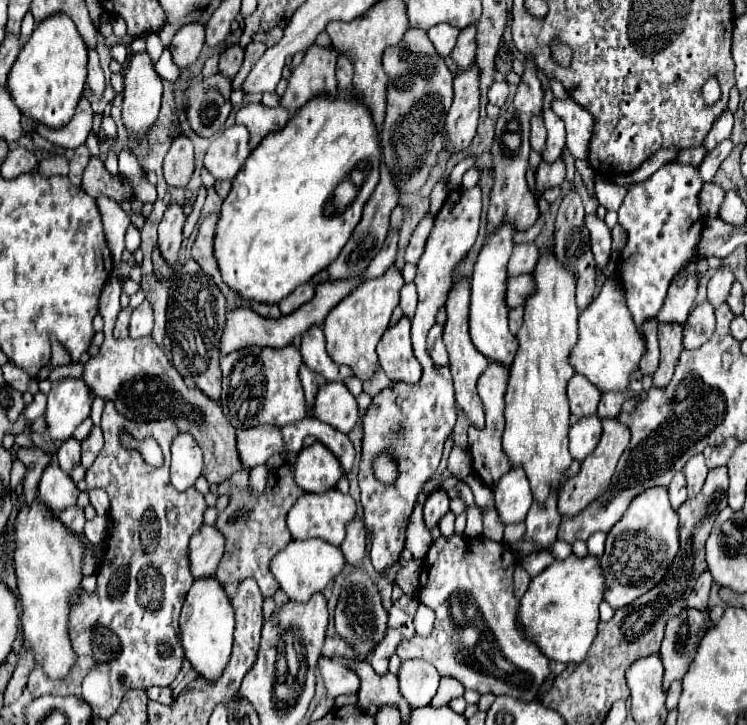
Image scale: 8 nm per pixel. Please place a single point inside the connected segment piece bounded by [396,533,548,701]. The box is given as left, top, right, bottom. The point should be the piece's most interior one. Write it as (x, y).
(492, 654)

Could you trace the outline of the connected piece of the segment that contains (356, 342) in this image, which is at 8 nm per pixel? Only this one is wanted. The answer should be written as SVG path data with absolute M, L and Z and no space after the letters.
M392 265L384 275L370 279L358 285L348 297L344 297L326 317L324 321L324 335L326 335L326 349L336 363L348 365L354 369L354 375L362 381L368 381L374 375L376 357L376 343L388 329L388 321L392 317L394 307L398 305L398 293L404 285L402 273Z

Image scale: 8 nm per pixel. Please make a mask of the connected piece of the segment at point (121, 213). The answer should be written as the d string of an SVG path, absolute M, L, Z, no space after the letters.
M98 197L96 203L104 221L104 233L106 233L112 257L114 261L120 261L120 255L124 251L124 233L130 225L130 217L116 201L108 197Z

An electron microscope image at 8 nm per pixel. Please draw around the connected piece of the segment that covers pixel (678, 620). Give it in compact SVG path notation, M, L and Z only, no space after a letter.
M684 609L666 623L666 635L660 649L664 663L664 689L668 689L672 681L686 675L700 641L708 631L708 621L708 611L702 613L698 609Z

